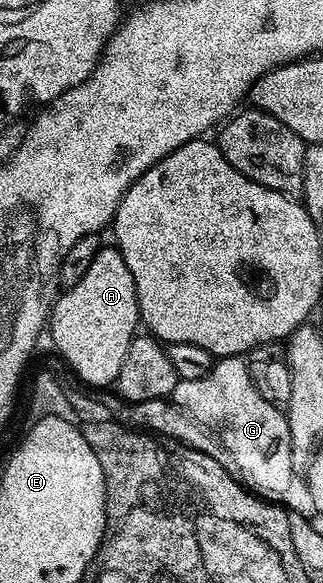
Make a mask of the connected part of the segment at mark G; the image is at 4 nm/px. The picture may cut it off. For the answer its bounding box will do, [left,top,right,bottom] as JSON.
[170,356,298,501]

